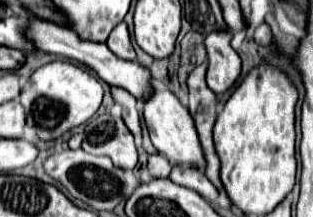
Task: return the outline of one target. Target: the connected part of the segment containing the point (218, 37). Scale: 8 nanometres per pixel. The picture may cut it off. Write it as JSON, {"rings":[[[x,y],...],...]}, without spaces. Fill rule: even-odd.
{"rings":[[[212,31],[206,35],[206,51],[208,51],[208,87],[214,93],[228,91],[240,75],[240,57],[230,47],[232,33],[226,31]]]}

